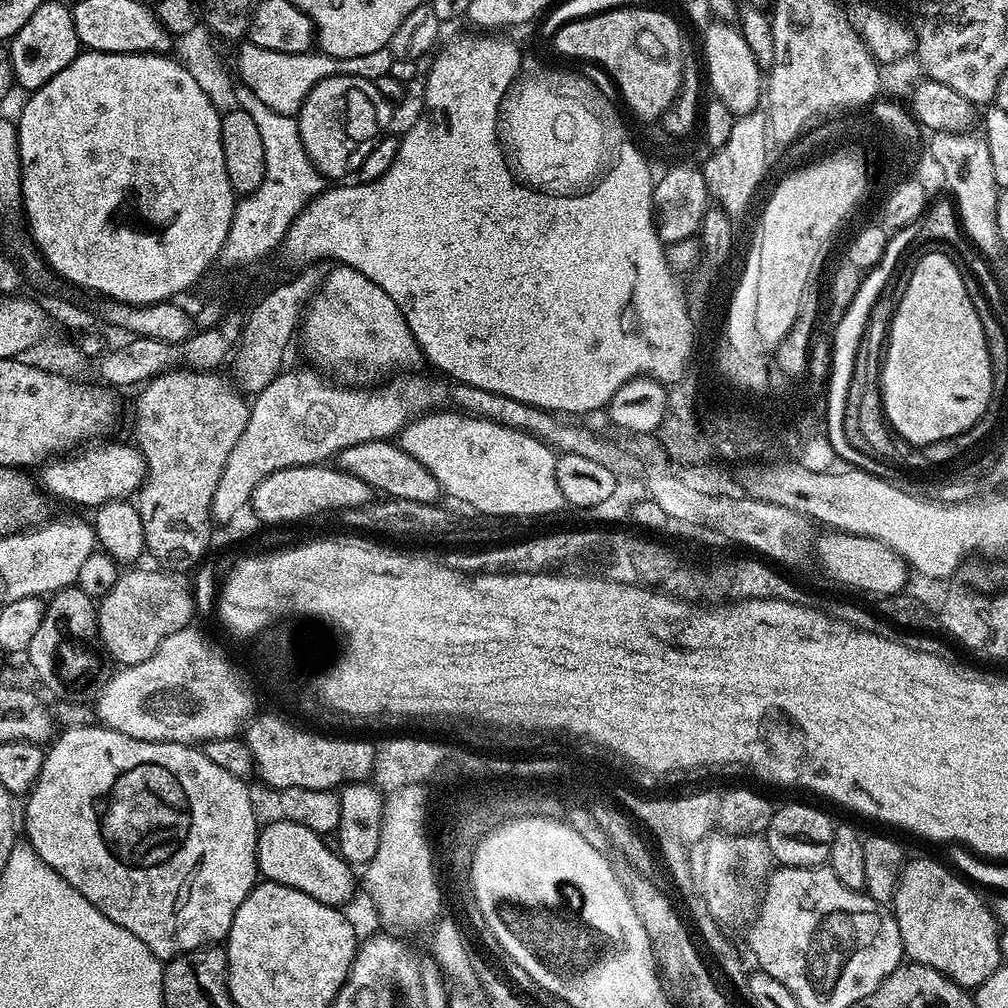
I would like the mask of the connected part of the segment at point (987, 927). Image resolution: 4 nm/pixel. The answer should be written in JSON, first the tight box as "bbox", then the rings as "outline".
{"bbox":[890,860,1001,990],"outline":[[[912,860],[903,865],[896,892],[890,901],[902,934],[904,954],[909,961],[925,964],[938,970],[943,976],[960,985],[965,990],[975,990],[979,984],[986,982],[996,968],[1001,967],[1000,937],[1001,929],[992,917],[992,909],[975,892],[967,879],[961,878],[951,867],[943,868],[936,860]]]}

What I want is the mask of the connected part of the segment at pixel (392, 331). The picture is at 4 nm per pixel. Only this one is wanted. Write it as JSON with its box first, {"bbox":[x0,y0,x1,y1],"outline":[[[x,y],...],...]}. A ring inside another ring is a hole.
{"bbox":[302,266,421,376],"outline":[[[343,266],[333,269],[323,277],[302,316],[304,352],[317,364],[315,367],[340,368],[349,364],[372,376],[388,376],[421,363],[418,342],[410,326],[406,326],[402,310],[394,306],[394,298],[358,270]]]}

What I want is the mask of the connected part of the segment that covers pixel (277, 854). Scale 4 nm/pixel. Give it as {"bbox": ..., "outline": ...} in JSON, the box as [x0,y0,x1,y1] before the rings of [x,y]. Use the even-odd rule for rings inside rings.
{"bbox":[256,818,358,909],"outline":[[[276,818],[273,824],[265,828],[263,825],[256,837],[256,867],[259,875],[264,880],[273,880],[275,884],[302,890],[302,894],[310,894],[310,898],[326,906],[343,909],[344,904],[350,903],[352,895],[358,892],[358,876],[353,865],[347,864],[335,847],[329,844],[328,848],[324,840],[327,839],[321,833],[298,826],[298,822]]]}

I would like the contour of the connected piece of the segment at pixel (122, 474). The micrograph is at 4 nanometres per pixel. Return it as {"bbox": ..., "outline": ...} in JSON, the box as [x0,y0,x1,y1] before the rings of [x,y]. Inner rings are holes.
{"bbox":[44,442,148,510],"outline":[[[108,442],[85,447],[67,458],[53,459],[44,472],[44,482],[49,490],[54,495],[70,500],[74,504],[81,504],[89,510],[95,510],[101,504],[108,504],[111,500],[124,502],[135,497],[144,487],[144,478],[148,475],[144,455],[131,443],[128,443],[129,445],[104,443]]]}

